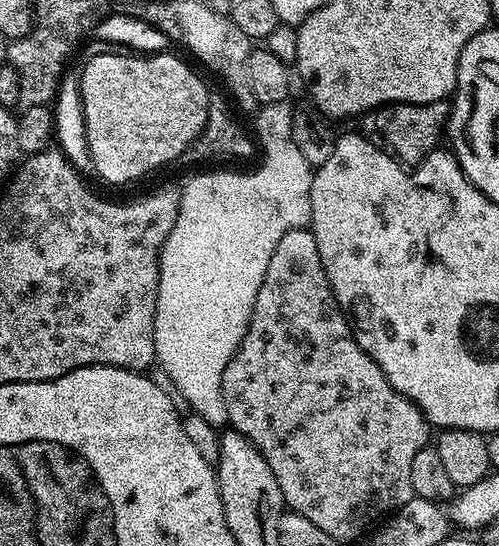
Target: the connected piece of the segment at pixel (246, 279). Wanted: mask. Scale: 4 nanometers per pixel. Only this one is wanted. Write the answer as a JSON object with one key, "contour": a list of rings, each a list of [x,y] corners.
{"contour":[[[287,100],[276,104],[265,104],[258,109],[254,117],[257,140],[263,143],[263,165],[256,172],[203,172],[195,176],[187,185],[182,185],[179,194],[179,213],[177,222],[173,222],[173,230],[169,230],[169,238],[165,238],[162,250],[159,251],[159,289],[157,290],[157,306],[155,307],[155,358],[158,367],[163,367],[165,375],[171,379],[170,387],[177,393],[178,399],[188,404],[190,411],[196,416],[205,418],[216,430],[227,424],[225,398],[221,394],[221,378],[225,374],[225,366],[233,358],[237,346],[241,346],[241,338],[245,338],[245,330],[251,321],[253,306],[257,302],[257,290],[261,290],[261,282],[265,278],[265,270],[269,270],[269,258],[273,258],[273,250],[277,250],[277,242],[289,230],[306,228],[311,222],[311,178],[313,169],[305,162],[301,150],[297,150],[297,142],[293,138],[293,108]]]}

